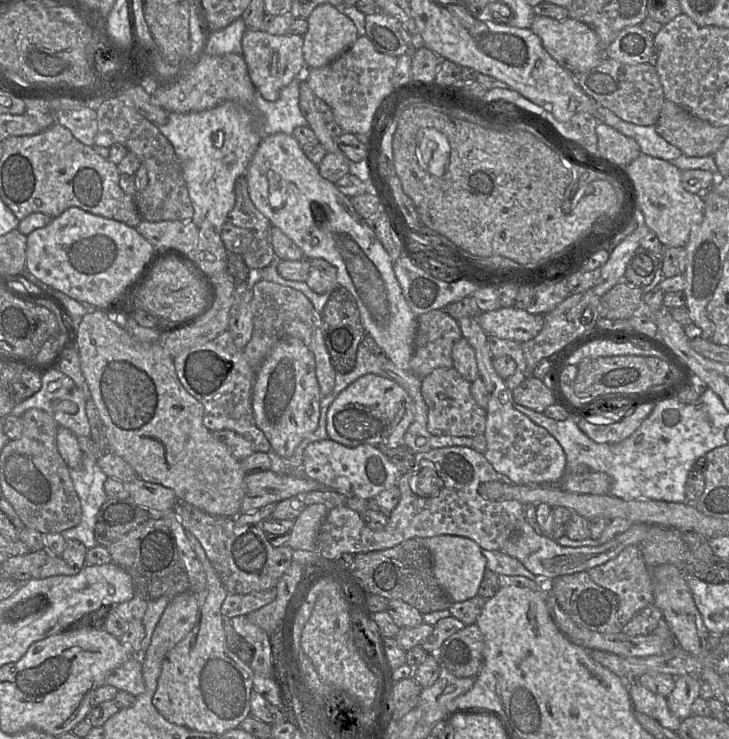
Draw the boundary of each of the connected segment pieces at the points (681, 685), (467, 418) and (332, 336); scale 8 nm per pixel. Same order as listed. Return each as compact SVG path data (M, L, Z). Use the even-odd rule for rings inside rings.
M693 675L676 677L675 687L667 696L668 707L682 721L692 714L693 702L702 695L705 694L699 677Z
M436 368L421 379L421 392L428 408L427 431L434 436L474 437L484 434L486 409L481 408L470 392L471 382L454 368Z
M342 286L333 290L321 313L322 333L333 368L339 373L349 373L356 364L357 350L366 335L360 311L350 291Z

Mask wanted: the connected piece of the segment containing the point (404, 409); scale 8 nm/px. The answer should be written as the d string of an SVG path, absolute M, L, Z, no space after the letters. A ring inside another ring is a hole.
M366 374L344 389L331 403L327 412L328 437L346 447L362 444L385 445L396 448L403 444L403 436L413 421L413 402L395 381Z

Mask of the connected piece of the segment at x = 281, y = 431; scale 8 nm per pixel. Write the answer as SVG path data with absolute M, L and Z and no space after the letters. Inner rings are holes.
M299 339L279 341L257 371L253 385L255 423L275 453L291 457L300 442L317 429L321 398L313 353Z

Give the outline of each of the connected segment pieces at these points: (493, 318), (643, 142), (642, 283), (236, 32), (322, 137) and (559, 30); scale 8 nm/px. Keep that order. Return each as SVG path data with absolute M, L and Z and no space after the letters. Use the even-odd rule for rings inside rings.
M515 306L499 307L493 311L481 312L478 322L488 335L523 343L540 332L544 315L531 314Z
M598 103L595 118L599 122L603 122L622 134L633 138L640 146L643 154L668 162L682 155L679 148L667 142L657 133L655 126L640 126L626 122Z
M638 247L626 266L622 281L631 287L644 288L651 283L660 268L662 267L659 256Z
M239 18L224 29L212 31L206 55L221 56L228 53L242 55L241 41L245 30L245 23Z
M300 80L299 107L302 115L308 122L308 126L315 133L317 140L328 153L342 153L326 127L325 121L315 105L315 94L305 80Z
M534 16L530 29L541 39L543 48L562 67L573 75L588 71L602 61L604 52L600 51L600 43L595 31L587 24L567 17L564 20L555 20L546 16Z

